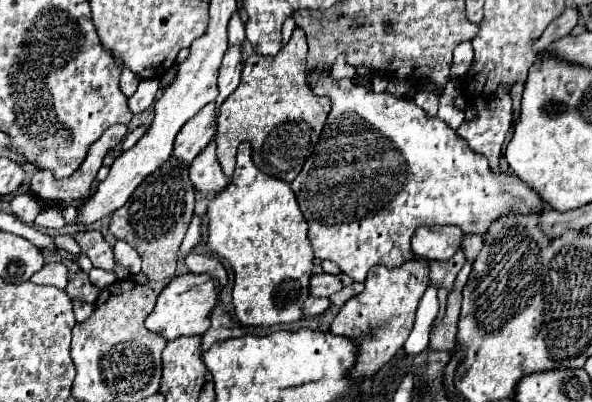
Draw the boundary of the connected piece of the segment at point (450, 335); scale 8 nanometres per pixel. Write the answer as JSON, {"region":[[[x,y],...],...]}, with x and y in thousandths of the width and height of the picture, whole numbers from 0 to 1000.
{"region":[[[789,652],[779,677],[772,682],[772,697],[765,706],[765,721],[758,726],[755,741],[755,776],[752,791],[745,796],[745,806],[735,816],[735,826],[728,831],[728,851],[721,861],[725,876],[745,876],[745,871],[765,871],[765,851],[769,851],[769,826],[772,826],[772,796],[775,796],[775,771],[779,771],[779,726],[792,697],[792,677],[796,677],[796,657]]]}

